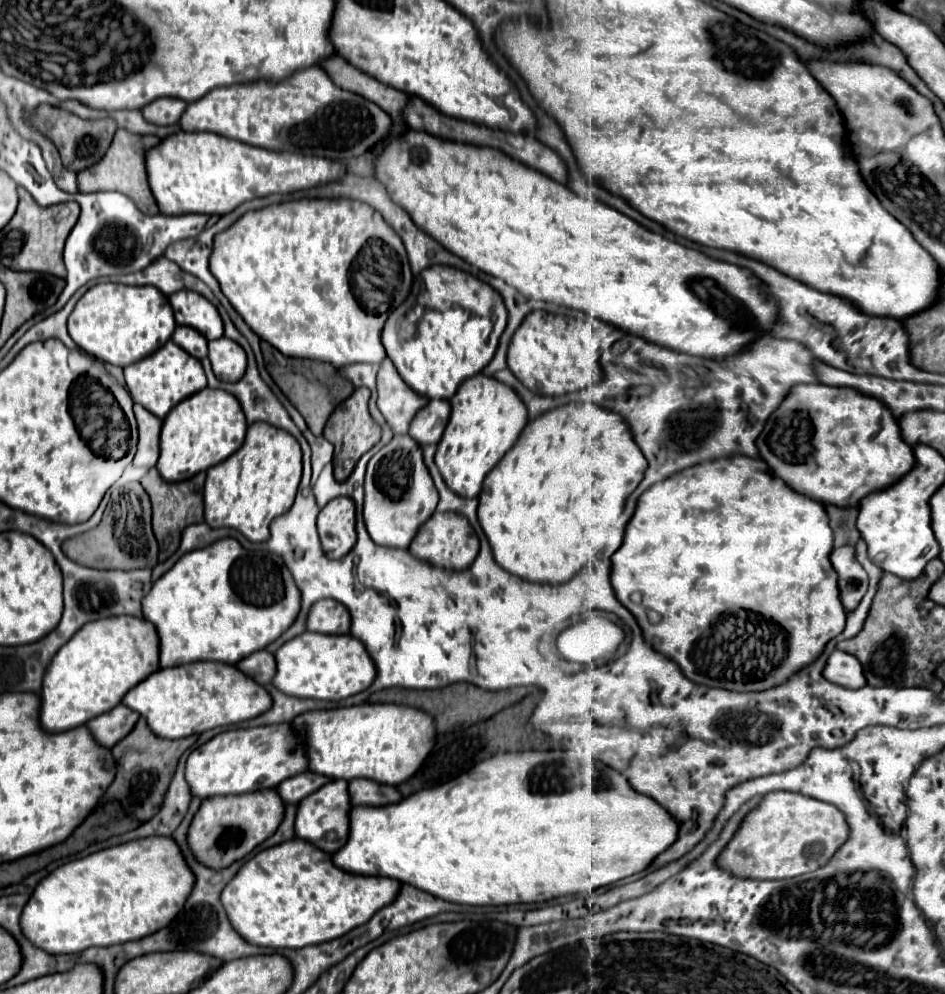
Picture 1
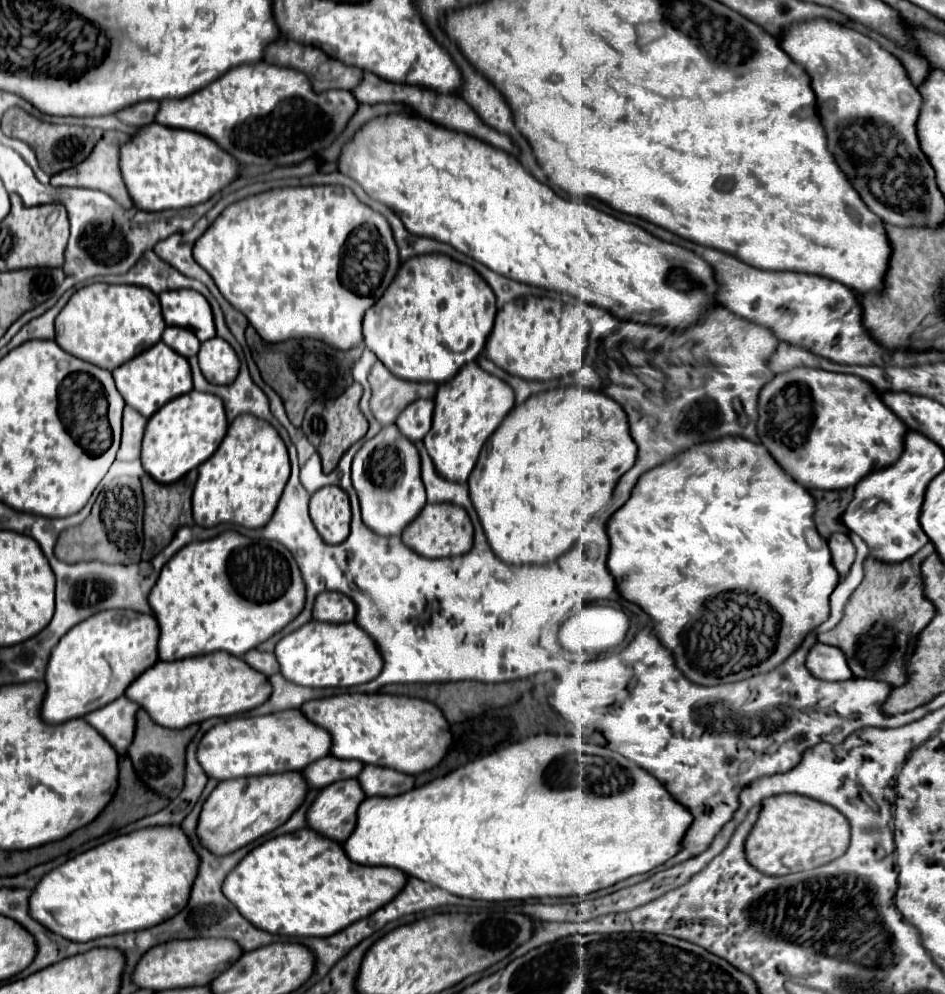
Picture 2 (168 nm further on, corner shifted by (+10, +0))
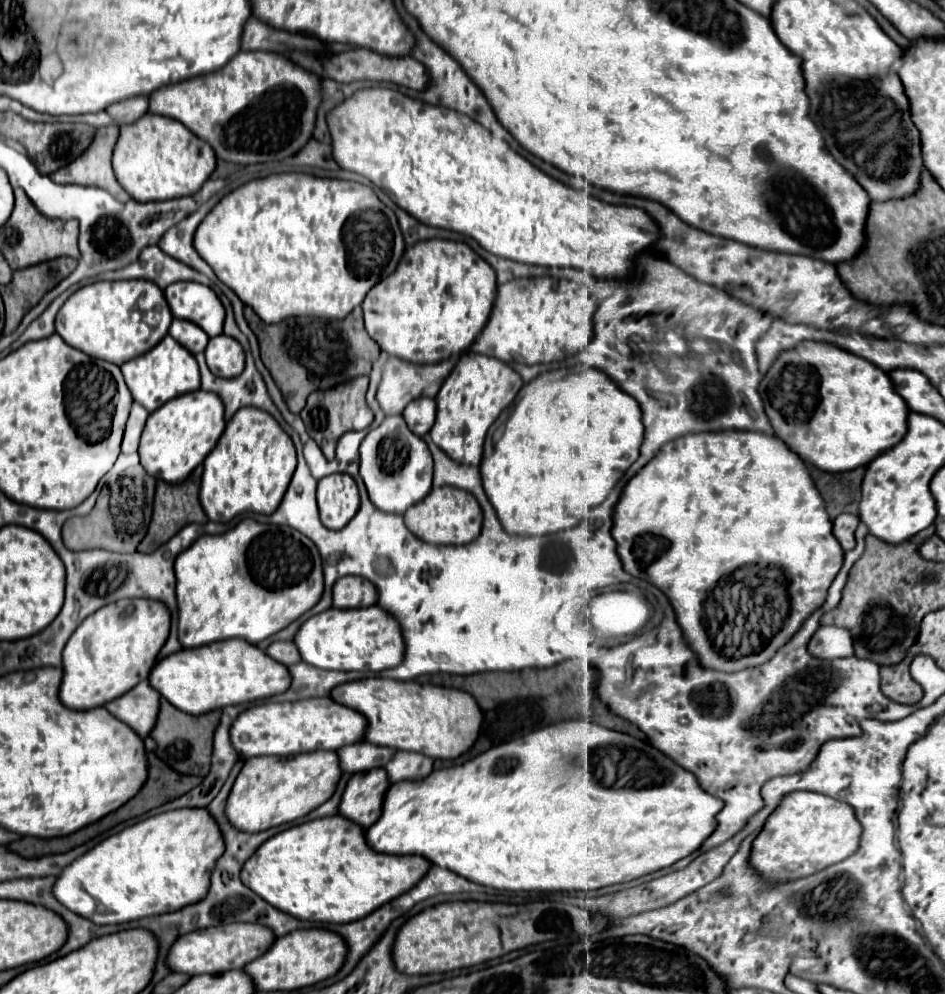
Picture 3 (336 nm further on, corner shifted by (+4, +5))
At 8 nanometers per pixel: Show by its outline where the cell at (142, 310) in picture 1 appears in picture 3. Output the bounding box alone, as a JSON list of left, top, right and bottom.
[55,280,173,366]

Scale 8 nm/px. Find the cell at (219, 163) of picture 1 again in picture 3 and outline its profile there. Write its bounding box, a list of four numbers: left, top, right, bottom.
[111,114,215,202]

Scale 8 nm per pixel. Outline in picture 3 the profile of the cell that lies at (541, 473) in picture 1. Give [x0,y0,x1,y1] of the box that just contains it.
[481,364,645,536]

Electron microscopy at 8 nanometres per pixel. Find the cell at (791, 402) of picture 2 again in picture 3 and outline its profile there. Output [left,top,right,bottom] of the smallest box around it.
[759,340,909,472]

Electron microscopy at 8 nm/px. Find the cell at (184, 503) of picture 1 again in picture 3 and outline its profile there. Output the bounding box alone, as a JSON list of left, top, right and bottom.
[137,476,209,552]

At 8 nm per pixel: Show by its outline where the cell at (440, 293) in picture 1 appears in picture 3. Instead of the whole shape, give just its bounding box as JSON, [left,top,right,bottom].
[365,238,495,362]

